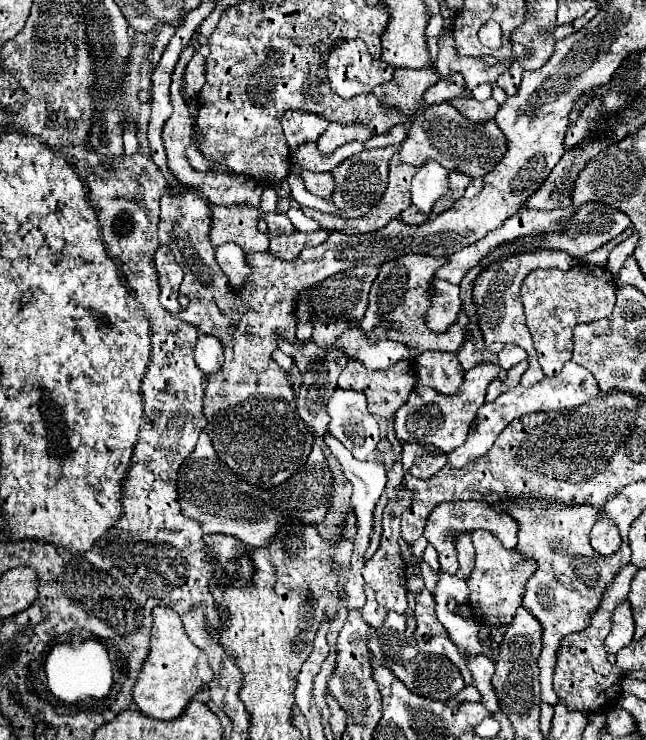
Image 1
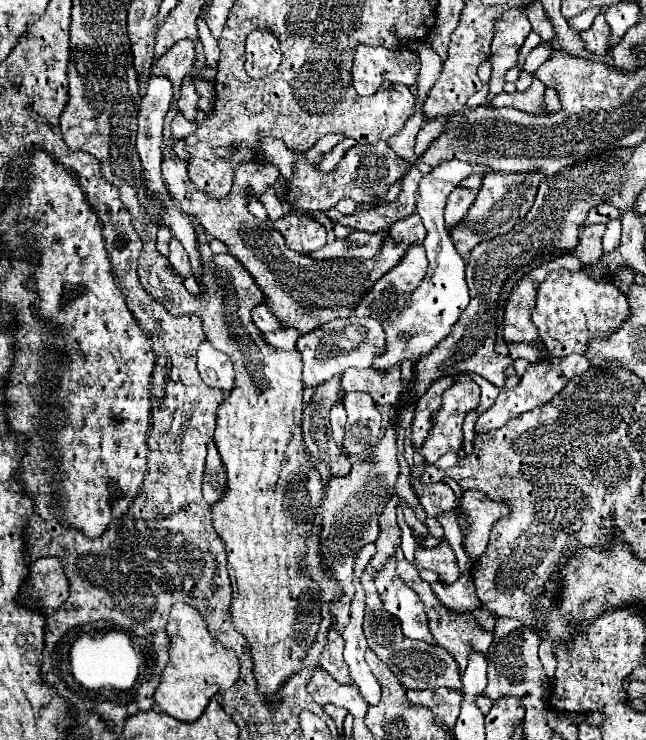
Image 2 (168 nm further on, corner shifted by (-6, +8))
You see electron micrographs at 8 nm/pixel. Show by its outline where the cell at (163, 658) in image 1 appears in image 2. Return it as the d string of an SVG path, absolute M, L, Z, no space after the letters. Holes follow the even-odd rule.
M179 602L173 606L167 632L171 638L171 650L169 650L171 660L163 670L161 684L155 692L155 704L161 712L169 714L171 718L191 722L189 718L199 718L201 710L205 710L205 706L217 692L223 694L237 682L239 662L233 650L225 648L223 644L219 644L219 640L215 640L209 634L207 622L189 604Z

